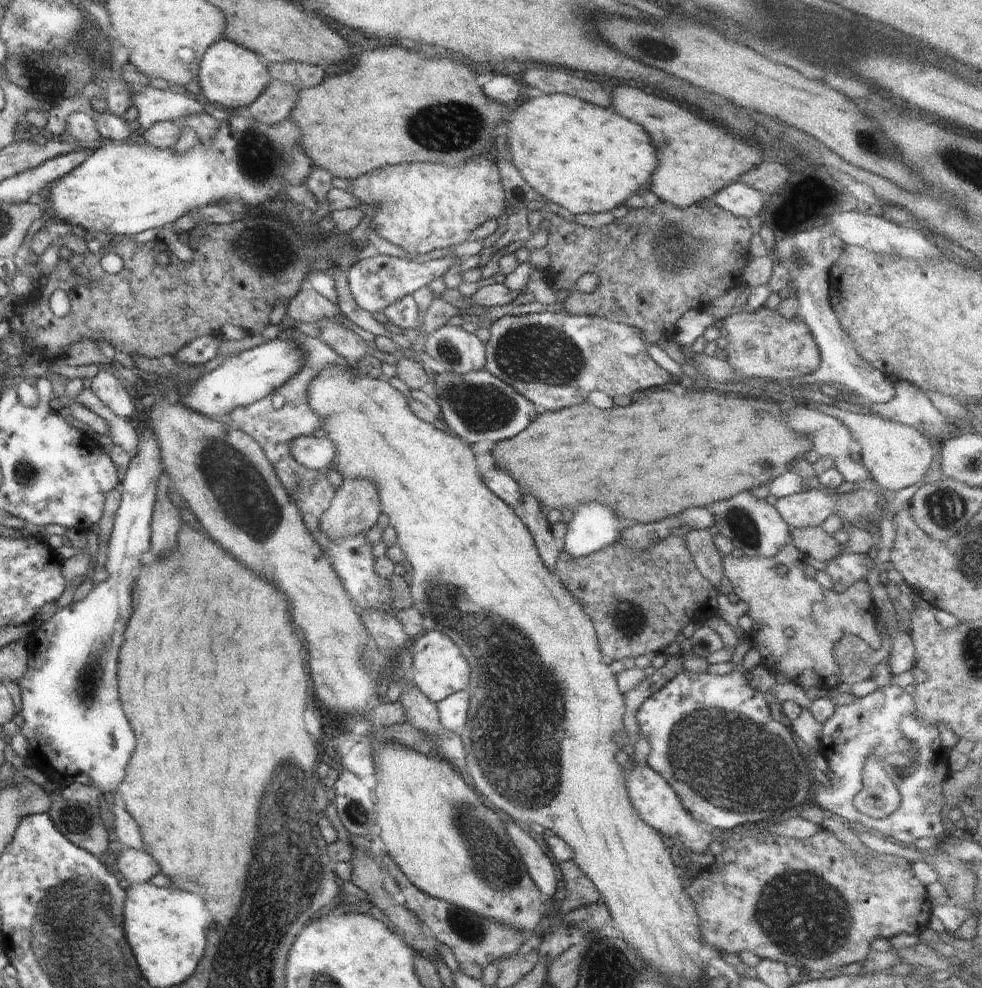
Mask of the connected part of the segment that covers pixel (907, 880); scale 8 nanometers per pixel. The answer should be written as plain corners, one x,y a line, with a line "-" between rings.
820,830
809,838
794,839
787,836
774,836
768,832
762,834
734,833
730,840
726,840
722,846
734,848
733,858
726,861
724,868
720,873
715,874
710,868
702,869
699,876
693,878
692,882
685,887
686,893
700,918
700,929
703,931
705,947
712,949
718,948
724,952
739,953
743,950
754,952
761,959
784,963
785,965
794,965
799,968
808,968
808,970
818,970
822,972
832,972
842,966
848,966
852,962
862,962
871,951
870,943
877,938
894,938
896,934
920,935
928,927
931,915
931,900
928,899
926,887
914,876
912,872
912,863
908,860
890,854
875,854
866,859
858,859
854,852
844,844
835,834
829,830

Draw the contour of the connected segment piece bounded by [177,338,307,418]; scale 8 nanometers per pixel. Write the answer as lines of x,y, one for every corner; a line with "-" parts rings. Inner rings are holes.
296,339
272,340
241,353
230,356
216,367
206,371
188,389
180,390
177,395
185,396
184,406
200,412
208,418
215,418
218,414
230,414
236,408
246,408
262,400
269,392
280,388
284,382
290,380
302,369
306,362
306,354

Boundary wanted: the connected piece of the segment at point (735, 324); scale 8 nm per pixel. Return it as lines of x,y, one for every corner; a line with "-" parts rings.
764,307
754,314
730,314
720,326
728,338
728,362
744,378
788,380
819,369
819,346
800,316
786,319
780,312

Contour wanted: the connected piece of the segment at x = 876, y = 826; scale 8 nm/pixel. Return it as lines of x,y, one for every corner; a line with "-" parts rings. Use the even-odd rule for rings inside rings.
899,685
882,687
874,694
858,697
854,702
844,705
835,705
834,714
823,724
822,734
820,736
820,754
828,762
826,776
829,780
829,786
819,785
816,791
816,804
832,812
836,819
841,819
845,823
854,822
862,824
862,827
869,829
868,832
878,830
884,834
885,839
892,840
901,846
913,847
918,838
933,837
937,839
946,835
946,825
940,820
940,810
946,804
944,802
944,782
950,776
949,764
947,759
948,751
942,746
939,730
937,727
926,724
924,720
918,718
915,698
912,694
904,690
-
867,760
877,760
886,774
892,779
899,790
901,804
890,815
875,819
861,813
852,804
853,796
862,789
862,772
-
926,792
936,792
930,798
924,798

